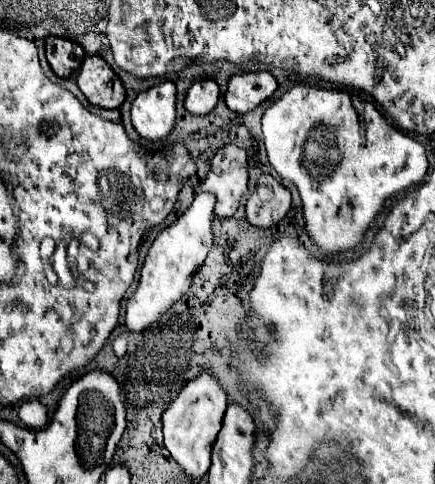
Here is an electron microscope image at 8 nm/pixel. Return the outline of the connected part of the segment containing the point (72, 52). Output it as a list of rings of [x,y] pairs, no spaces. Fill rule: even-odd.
[[[46,38],[46,58],[58,78],[72,78],[84,62],[84,50],[80,44],[62,38]]]

